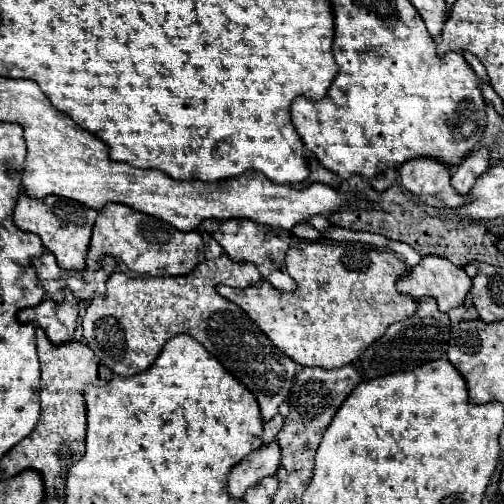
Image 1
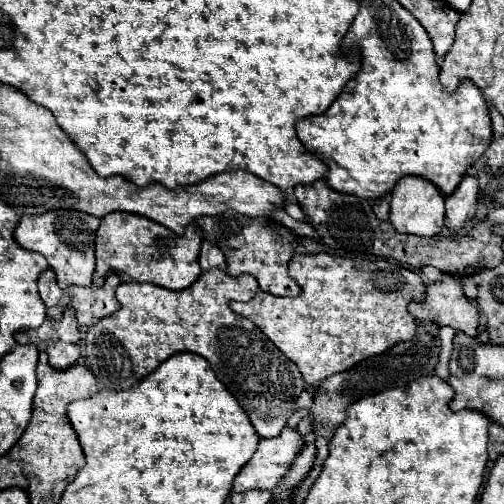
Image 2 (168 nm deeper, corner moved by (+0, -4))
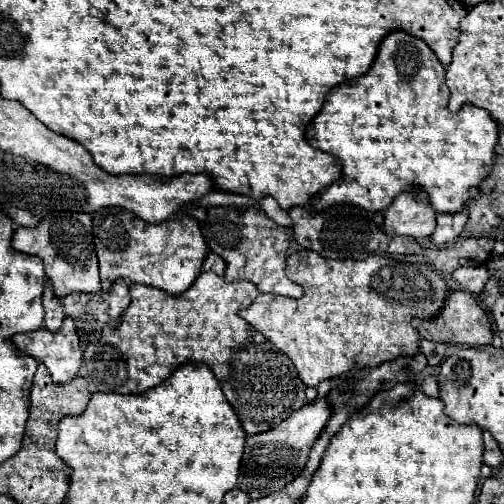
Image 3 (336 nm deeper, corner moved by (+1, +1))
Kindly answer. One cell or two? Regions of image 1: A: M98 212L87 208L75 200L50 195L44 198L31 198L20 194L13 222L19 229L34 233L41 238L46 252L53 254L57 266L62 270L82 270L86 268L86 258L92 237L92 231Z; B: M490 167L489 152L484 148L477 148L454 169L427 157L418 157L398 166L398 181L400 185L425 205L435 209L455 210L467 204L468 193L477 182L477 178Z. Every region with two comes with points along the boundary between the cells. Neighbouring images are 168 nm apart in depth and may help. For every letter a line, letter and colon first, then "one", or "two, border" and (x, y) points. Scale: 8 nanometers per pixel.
A: one
B: two, border (451, 169), (450, 185), (464, 198)

